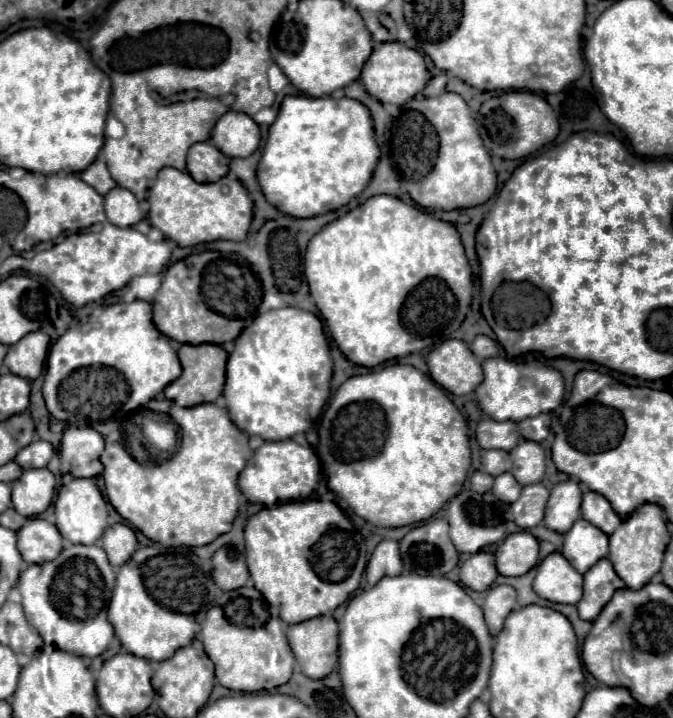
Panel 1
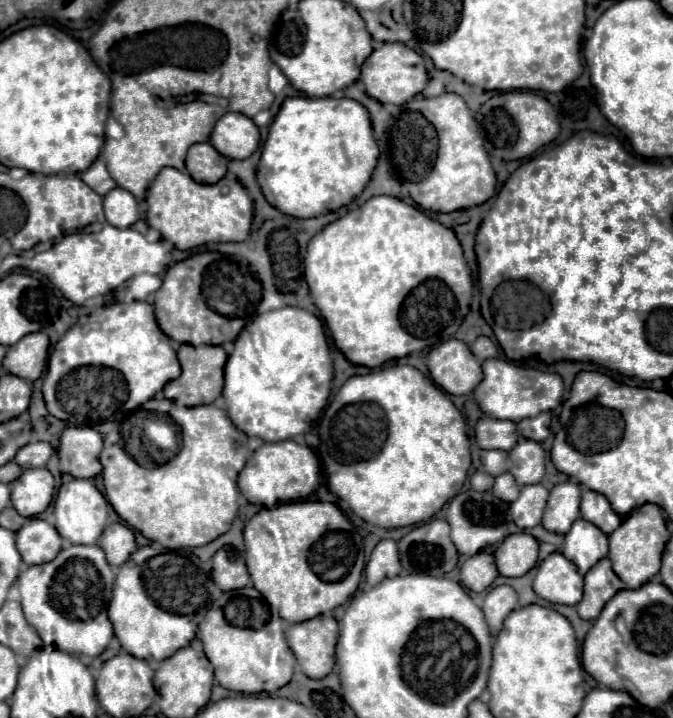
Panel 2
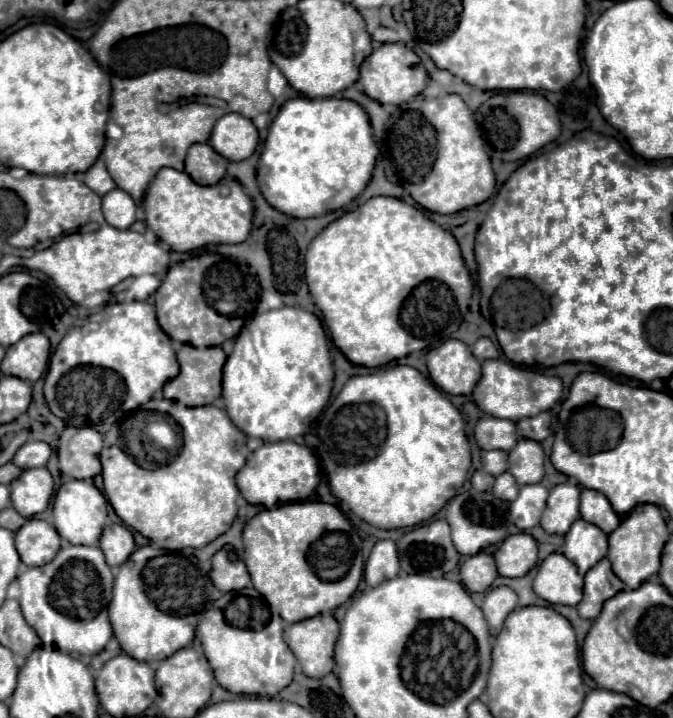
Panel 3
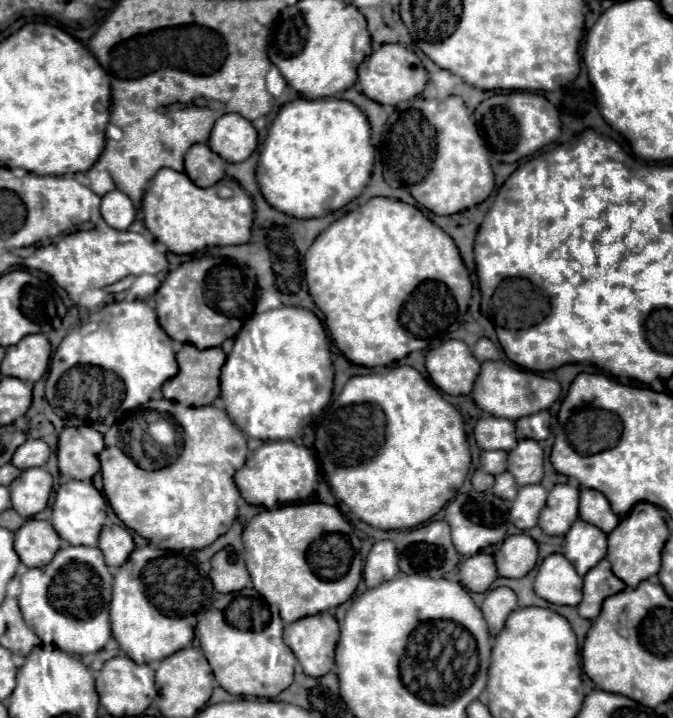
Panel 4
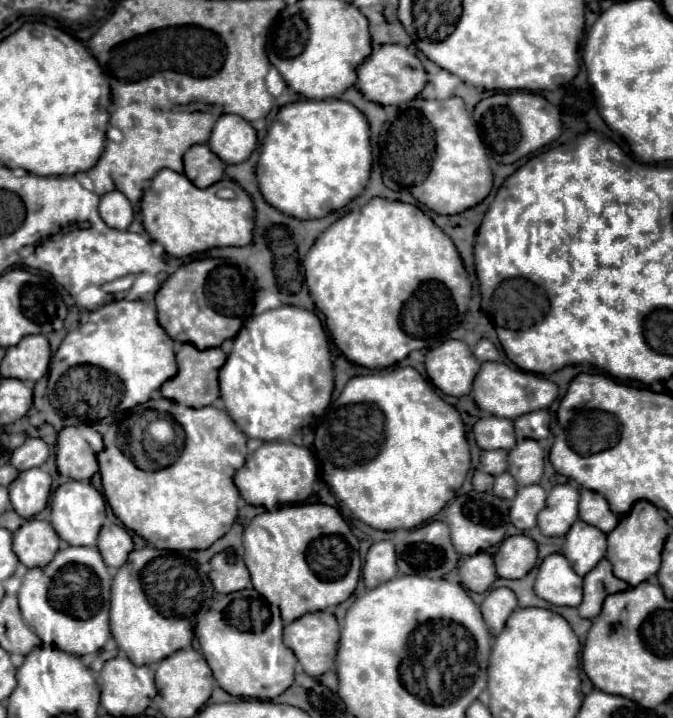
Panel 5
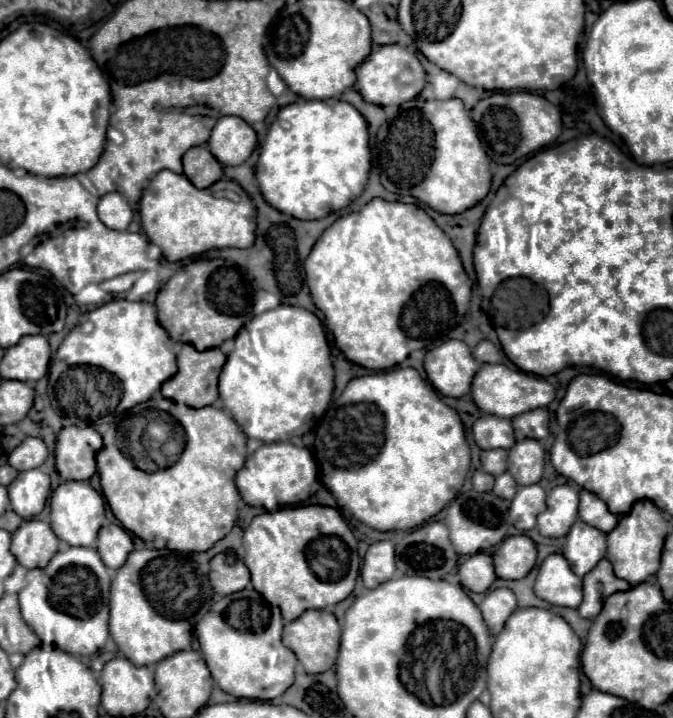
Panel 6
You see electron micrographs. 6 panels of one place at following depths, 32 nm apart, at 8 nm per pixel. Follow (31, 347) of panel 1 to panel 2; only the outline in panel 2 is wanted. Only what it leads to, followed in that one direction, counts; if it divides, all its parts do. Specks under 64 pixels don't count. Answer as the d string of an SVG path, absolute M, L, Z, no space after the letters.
M32 332L32 336L24 336L20 344L8 348L2 366L6 372L14 376L34 382L44 372L48 360L48 348L50 348L48 336L44 332Z

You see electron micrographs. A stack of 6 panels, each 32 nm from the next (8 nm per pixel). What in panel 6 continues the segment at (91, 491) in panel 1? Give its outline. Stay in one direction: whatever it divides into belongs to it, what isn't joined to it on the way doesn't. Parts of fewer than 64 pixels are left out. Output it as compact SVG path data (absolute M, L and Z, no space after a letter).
M64 482L50 498L50 520L56 536L70 546L96 546L98 530L106 518L104 498L90 486L90 482Z

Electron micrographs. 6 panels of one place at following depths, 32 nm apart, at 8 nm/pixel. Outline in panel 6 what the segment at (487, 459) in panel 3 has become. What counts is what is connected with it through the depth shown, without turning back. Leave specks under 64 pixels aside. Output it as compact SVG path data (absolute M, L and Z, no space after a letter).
M500 448L498 450L484 450L480 454L480 462L482 462L484 472L488 472L492 476L506 472L506 458L508 458L508 452L500 450Z

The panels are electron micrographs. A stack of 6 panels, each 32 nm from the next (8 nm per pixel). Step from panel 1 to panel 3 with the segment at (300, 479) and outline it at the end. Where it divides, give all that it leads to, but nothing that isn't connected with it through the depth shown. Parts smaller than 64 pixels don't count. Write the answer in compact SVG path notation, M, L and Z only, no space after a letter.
M292 440L268 442L252 452L246 466L236 474L238 488L250 504L276 508L286 502L306 500L318 486L318 460L308 446L300 446Z

